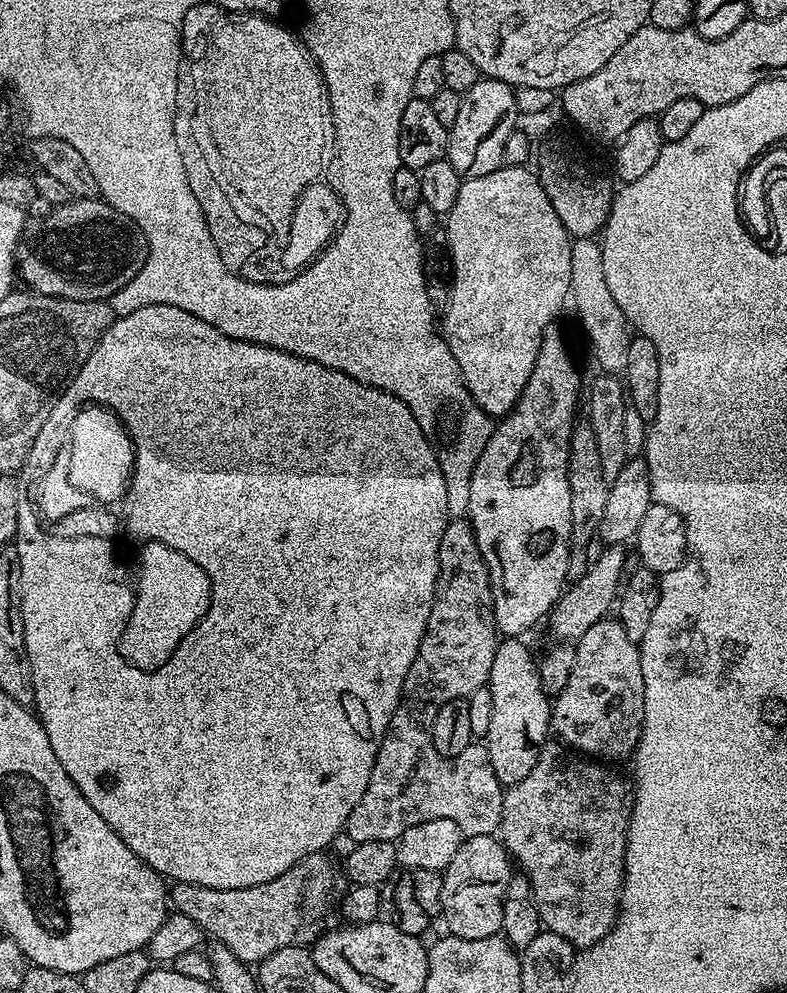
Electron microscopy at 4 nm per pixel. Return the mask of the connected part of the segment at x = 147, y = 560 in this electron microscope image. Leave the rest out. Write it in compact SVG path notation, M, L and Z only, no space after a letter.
M145 540L139 545L140 553L136 556L136 576L134 572L134 595L130 618L120 635L120 657L131 664L133 668L140 668L144 672L152 672L160 668L174 654L174 650L194 630L194 626L206 614L212 601L212 587L210 578L206 578L206 570L198 566L186 554L174 550L157 540Z

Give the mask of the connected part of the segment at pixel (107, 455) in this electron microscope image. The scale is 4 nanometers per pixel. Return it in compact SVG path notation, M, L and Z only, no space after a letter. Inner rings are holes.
M89 404L87 414L81 415L72 421L72 427L67 429L67 438L74 438L72 446L72 470L78 474L96 472L96 480L78 478L78 490L94 490L94 496L102 498L122 498L122 490L130 490L130 474L138 471L138 458L136 456L136 436L126 432L118 420L103 417L101 428L95 428L97 418L102 417L102 410L94 410L94 405Z

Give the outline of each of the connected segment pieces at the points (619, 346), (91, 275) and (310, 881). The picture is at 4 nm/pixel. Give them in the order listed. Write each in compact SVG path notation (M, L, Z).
M578 237L572 241L570 250L570 300L576 303L576 316L588 335L588 344L592 347L592 356L601 364L605 373L623 373L626 366L626 358L630 355L630 342L633 333L630 325L618 302L610 294L610 286L606 282L606 274L599 262L584 264L588 255L593 255L593 237Z
M69 199L67 204L57 204L41 224L24 228L16 243L16 272L25 280L27 287L38 296L59 296L62 300L107 301L120 292L142 270L148 257L148 243L139 228L114 211L103 199Z
M315 852L290 870L286 870L286 874L265 884L242 890L214 890L210 886L173 883L170 888L170 900L175 911L198 922L201 933L208 935L209 932L215 943L226 946L226 950L230 950L245 964L256 966L261 960L274 954L274 950L311 945L316 937L325 931L324 919L328 916L328 899L332 896L332 866L326 857L328 856L324 852Z

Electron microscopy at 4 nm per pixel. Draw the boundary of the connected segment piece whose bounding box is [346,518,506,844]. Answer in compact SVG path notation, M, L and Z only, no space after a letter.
M449 519L442 534L442 542L438 542L438 562L440 569L436 579L436 593L420 649L416 651L414 662L406 674L400 704L390 718L388 729L384 731L366 794L362 794L362 798L358 798L358 806L350 810L346 831L356 844L375 840L395 842L410 826L418 822L430 822L430 818L450 818L450 822L454 822L454 826L458 826L465 837L490 836L500 826L506 788L501 784L498 774L494 774L487 747L480 745L479 748L479 743L474 742L462 750L462 754L443 756L432 745L432 727L438 710L446 702L467 698L474 690L487 685L498 643L490 574L467 519Z

